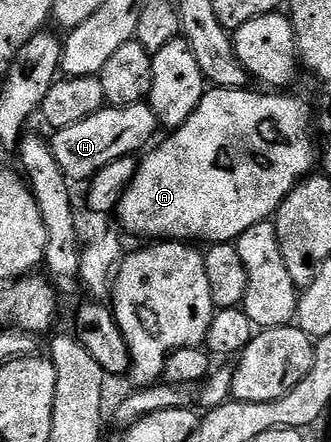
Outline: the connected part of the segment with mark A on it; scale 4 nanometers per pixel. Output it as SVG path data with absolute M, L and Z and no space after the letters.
M253 88L243 90L206 89L200 104L195 108L195 112L191 112L189 119L178 130L172 131L168 135L169 139L158 150L150 149L144 155L146 158L140 159L137 169L133 172L133 179L126 186L125 195L122 196L115 209L115 218L121 221L122 228L129 234L142 234L145 240L176 240L190 244L202 244L201 242L212 244L214 242L233 242L243 232L247 232L247 228L272 219L278 208L281 207L281 201L297 187L297 183L302 178L314 169L315 150L313 154L313 142L309 139L308 104L301 98L292 98L289 92L265 93L269 94L256 94Z

